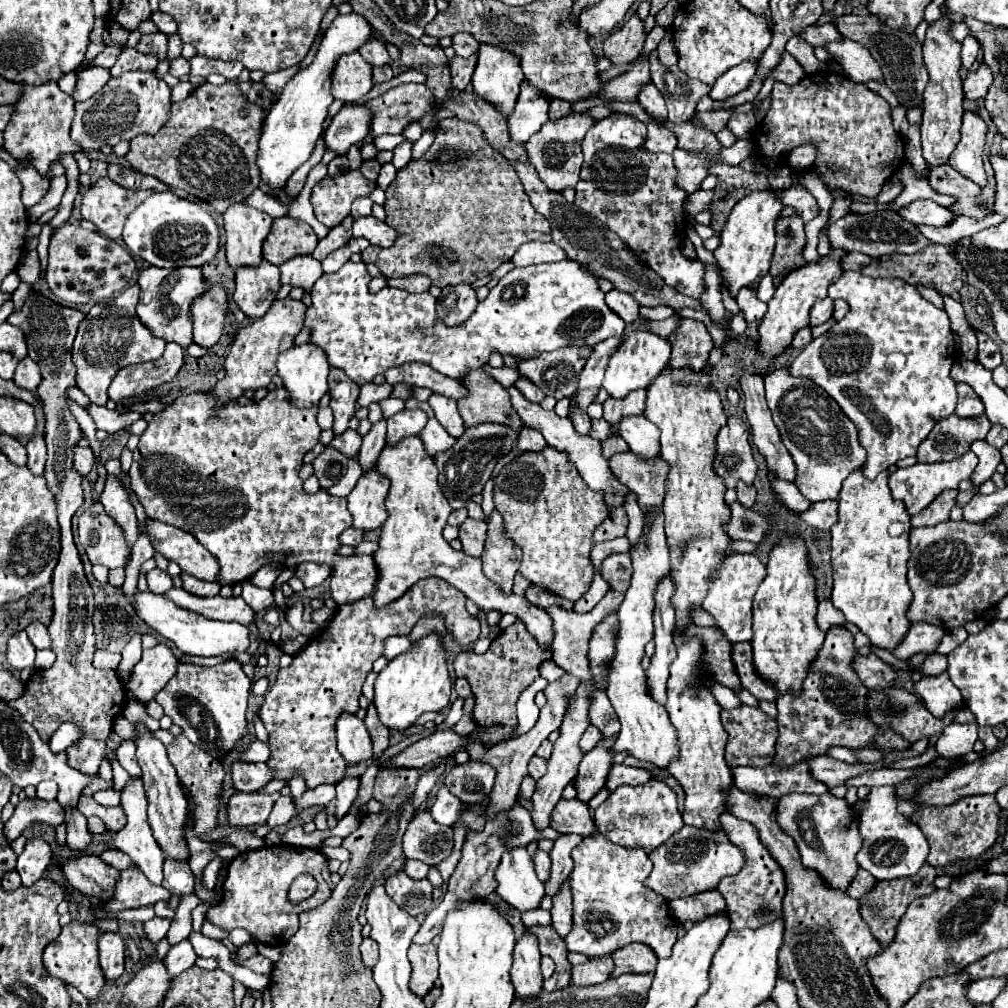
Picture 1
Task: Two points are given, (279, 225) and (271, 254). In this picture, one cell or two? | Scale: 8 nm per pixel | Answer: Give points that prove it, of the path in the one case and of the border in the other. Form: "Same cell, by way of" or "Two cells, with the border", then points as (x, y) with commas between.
Same cell, by way of (278, 240)

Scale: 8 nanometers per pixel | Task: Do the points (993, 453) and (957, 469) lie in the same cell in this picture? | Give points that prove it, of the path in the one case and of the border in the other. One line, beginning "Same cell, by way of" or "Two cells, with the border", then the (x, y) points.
Two cells, with the border (969, 480), (972, 477), (972, 474), (974, 473), (974, 470), (976, 469), (976, 466), (979, 462), (976, 454), (974, 454), (974, 452), (971, 451)

